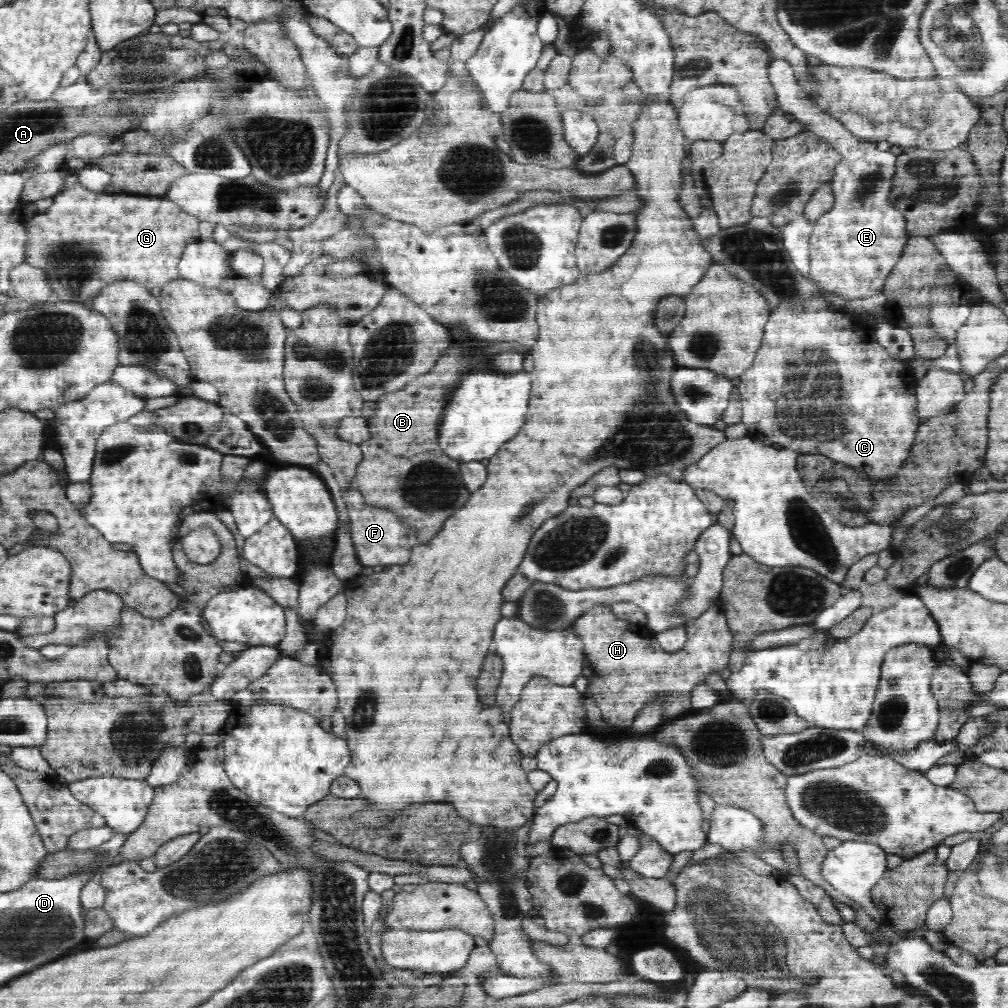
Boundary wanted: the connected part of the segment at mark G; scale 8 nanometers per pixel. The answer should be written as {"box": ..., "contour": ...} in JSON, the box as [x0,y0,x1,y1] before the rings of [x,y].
{"box":[23,168,200,302],"contour":[[[65,168],[67,175],[64,177],[62,190],[53,197],[53,205],[51,205],[45,212],[37,213],[36,216],[30,217],[23,222],[25,228],[25,244],[24,244],[24,260],[32,265],[34,268],[44,270],[54,292],[60,300],[66,300],[66,302],[88,302],[92,300],[100,290],[104,290],[104,286],[108,282],[118,282],[118,280],[131,281],[138,283],[142,288],[146,288],[148,291],[158,286],[165,286],[166,283],[174,278],[178,278],[178,260],[184,252],[184,248],[192,242],[192,240],[198,240],[200,238],[200,230],[198,230],[199,217],[192,216],[192,214],[186,214],[178,204],[174,204],[173,200],[170,200],[168,196],[156,197],[156,196],[144,196],[143,194],[128,194],[127,192],[119,193],[106,193],[106,192],[92,192],[80,185],[78,181],[78,171],[71,168]]]}

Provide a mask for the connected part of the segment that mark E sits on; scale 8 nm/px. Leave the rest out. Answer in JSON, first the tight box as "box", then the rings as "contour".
{"box":[769,58,909,300],"contour":[[[774,58],[769,66],[772,87],[779,102],[779,110],[798,119],[839,153],[842,160],[835,166],[831,182],[834,206],[818,220],[814,220],[809,240],[810,260],[808,278],[822,291],[858,300],[882,293],[885,280],[896,266],[909,234],[907,222],[898,208],[890,203],[892,179],[897,157],[890,151],[878,150],[877,144],[854,136],[838,119],[825,114],[805,95],[791,64]]]}

